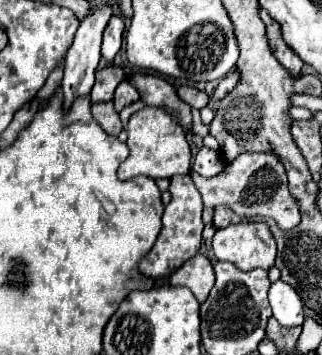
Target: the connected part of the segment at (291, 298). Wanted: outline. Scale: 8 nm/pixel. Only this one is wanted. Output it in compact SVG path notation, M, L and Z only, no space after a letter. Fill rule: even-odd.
M278 280L270 286L268 292L270 306L274 312L274 318L280 322L280 326L300 326L304 322L304 306L296 290L292 290L286 282Z

